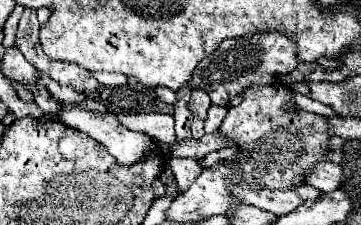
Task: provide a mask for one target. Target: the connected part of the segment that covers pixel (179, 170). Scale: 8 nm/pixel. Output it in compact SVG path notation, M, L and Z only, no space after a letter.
M172 157L168 164L175 176L180 191L184 192L198 178L202 168L194 158Z

